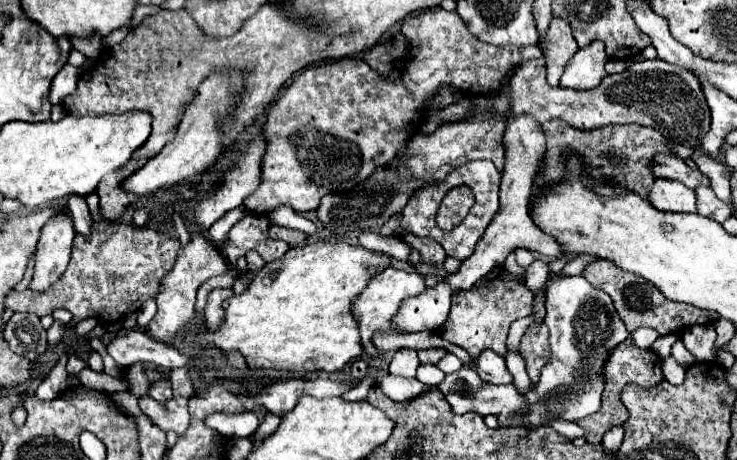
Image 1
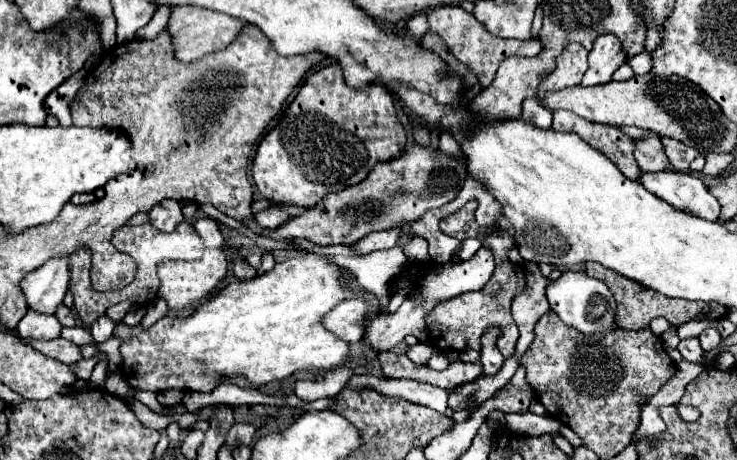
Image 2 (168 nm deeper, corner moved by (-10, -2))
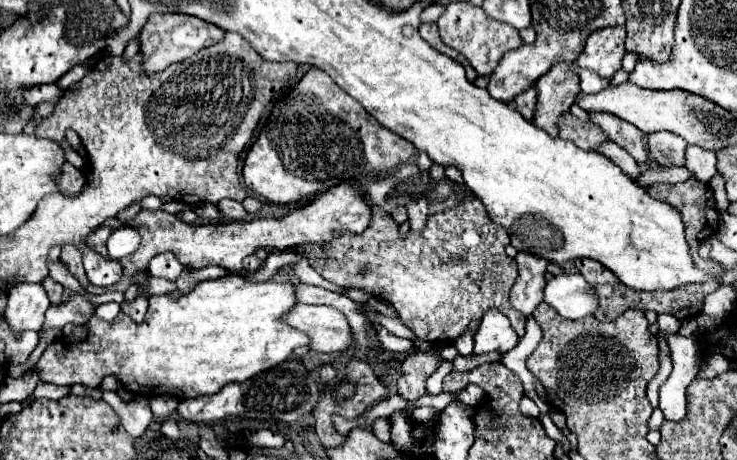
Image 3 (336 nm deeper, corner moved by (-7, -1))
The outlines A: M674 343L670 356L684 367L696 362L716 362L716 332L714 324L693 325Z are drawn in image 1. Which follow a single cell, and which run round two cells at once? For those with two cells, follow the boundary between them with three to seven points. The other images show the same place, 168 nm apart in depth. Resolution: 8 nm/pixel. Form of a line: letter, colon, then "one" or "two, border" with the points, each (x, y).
A: two, border (680, 337), (684, 347), (696, 361)

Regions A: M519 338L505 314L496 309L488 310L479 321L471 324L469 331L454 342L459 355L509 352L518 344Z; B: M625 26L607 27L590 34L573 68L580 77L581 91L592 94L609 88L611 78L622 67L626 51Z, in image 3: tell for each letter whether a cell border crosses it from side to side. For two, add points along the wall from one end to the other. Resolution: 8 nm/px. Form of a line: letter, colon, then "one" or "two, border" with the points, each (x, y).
A: two, border (480, 320), (472, 336), (473, 353)
B: two, border (574, 63), (581, 68), (589, 69), (609, 79)

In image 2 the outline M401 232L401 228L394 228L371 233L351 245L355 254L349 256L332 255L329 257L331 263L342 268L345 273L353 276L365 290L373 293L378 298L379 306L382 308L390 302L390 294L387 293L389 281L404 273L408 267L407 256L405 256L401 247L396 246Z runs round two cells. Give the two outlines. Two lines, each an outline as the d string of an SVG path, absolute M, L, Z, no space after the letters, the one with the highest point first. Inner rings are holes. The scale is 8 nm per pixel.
M394 228L371 233L351 245L351 249L358 255L365 255L378 250L392 249L396 247L401 232L401 228Z
M398 246L365 255L332 255L329 260L373 293L382 308L390 302L390 294L387 293L389 281L404 273L408 267L407 256Z

